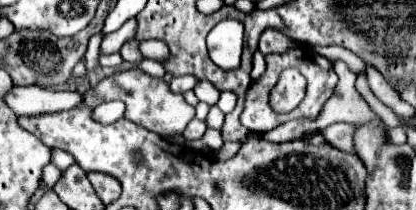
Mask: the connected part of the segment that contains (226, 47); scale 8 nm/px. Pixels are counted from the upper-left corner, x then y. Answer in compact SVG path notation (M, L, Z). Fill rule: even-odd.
M225 19L217 23L207 35L207 49L211 61L221 69L235 69L241 63L243 51L243 21Z

